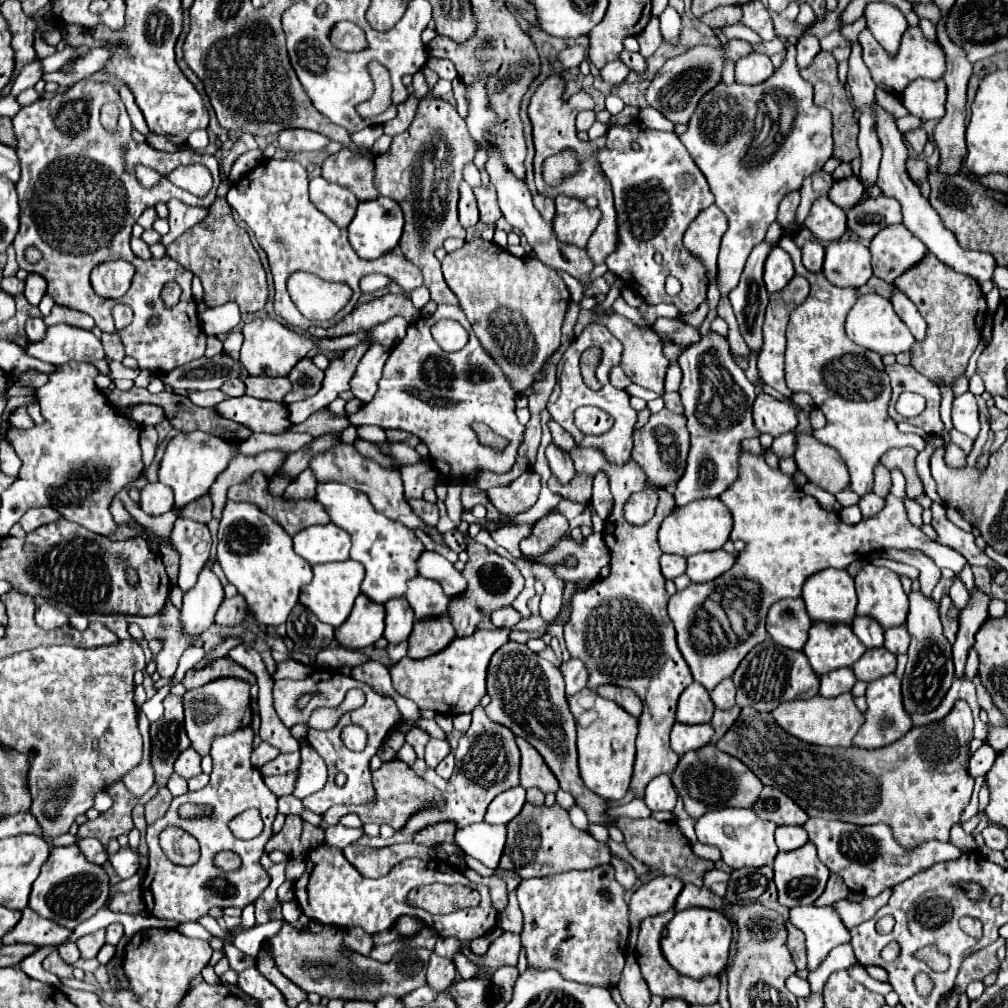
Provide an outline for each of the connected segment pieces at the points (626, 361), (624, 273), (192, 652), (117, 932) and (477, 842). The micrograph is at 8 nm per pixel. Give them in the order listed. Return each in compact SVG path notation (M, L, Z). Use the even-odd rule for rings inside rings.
M580 309L580 317L578 317L578 323L574 327L574 335L580 335L584 331L584 327L588 327L590 323L604 325L624 345L620 367L624 369L624 373L628 377L634 379L636 385L640 385L644 389L650 389L656 395L664 393L664 375L666 375L666 369L668 369L668 359L664 359L664 353L660 351L660 339L656 339L656 335L652 335L652 331L640 331L640 327L632 327L632 323L628 323L628 319L624 319L618 313L592 315L592 311Z
M640 121L612 127L604 149L596 149L594 157L612 185L618 223L618 245L604 263L648 305L670 303L678 307L680 313L692 313L706 299L704 267L694 255L684 251L682 235L688 223L714 203L714 195L702 171L674 131L648 129ZM632 143L636 143L636 149ZM654 253L662 255L662 265L654 261ZM668 275L682 283L682 291L676 297L664 291Z
M190 647L190 649L186 649L184 655L182 655L182 659L180 659L178 671L176 671L176 675L174 675L174 683L180 683L182 677L184 677L184 673L186 673L188 669L196 667L196 665L204 659L204 655L206 655L206 653L204 653L202 647Z
M110 923L110 925L106 927L106 941L108 941L110 945L118 945L118 941L120 941L122 935L124 935L124 929L122 929L120 923Z
M472 823L456 831L456 845L470 857L478 859L486 867L496 869L506 843L506 827Z

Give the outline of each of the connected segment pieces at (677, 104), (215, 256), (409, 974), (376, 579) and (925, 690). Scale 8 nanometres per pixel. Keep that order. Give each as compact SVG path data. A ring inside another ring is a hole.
M732 39L724 47L696 45L696 47L688 49L686 53L676 55L664 63L664 67L658 71L658 75L654 77L654 81L648 87L646 99L654 109L658 109L672 123L688 123L688 119L690 119L690 115L694 115L700 99L708 91L712 91L712 87L716 87L716 83L720 83L724 63L726 61L738 63L744 55L750 55L752 51L754 51L754 47L744 39Z
M218 199L218 203L212 207L210 215L188 229L184 235L180 235L172 245L166 247L168 257L178 261L182 267L192 271L202 279L204 285L204 299L202 303L206 307L222 305L226 301L240 303L242 313L254 313L264 307L268 297L266 287L266 273L262 269L262 263L258 259L258 253L254 251L250 243L250 235L246 229L242 229L230 211L230 205L226 199ZM208 251L208 253L206 253ZM250 305L250 307L248 307Z
M284 925L282 931L270 939L270 945L272 945L272 953L274 953L274 961L276 961L278 969L292 983L296 983L302 991L318 993L320 997L328 997L328 999L344 999L344 1001L350 1001L350 999L378 1001L380 997L386 997L386 995L404 997L404 995L412 993L414 989L418 989L426 983L426 967L428 967L428 959L432 955L432 951L428 951L428 949L404 949L404 951L400 951L400 955L396 955L388 963L380 963L380 961L376 961L372 957L364 957L356 951L350 951L350 955L346 955L344 945L342 945L342 933L340 933L340 929L332 929L332 927L322 927L320 933L314 933L312 929L298 931L292 925Z
M318 483L316 499L324 505L330 521L348 531L348 535L352 537L350 559L360 561L366 567L362 593L376 603L386 603L394 597L402 597L406 593L406 581L418 575L416 559L420 557L420 551L424 551L424 545L420 543L420 539L416 539L412 529L380 515L372 507L368 495L354 491L344 483Z
M910 591L910 611L906 619L906 627L910 633L908 647L908 665L902 679L902 695L904 707L908 713L914 711L932 711L938 707L942 697L952 685L954 679L954 663L952 663L952 645L942 633L940 623L940 605L932 597L926 597L922 591Z

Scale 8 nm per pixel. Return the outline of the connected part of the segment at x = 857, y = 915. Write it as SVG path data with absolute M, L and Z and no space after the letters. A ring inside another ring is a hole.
M892 889L882 891L882 893L876 895L876 897L866 897L866 899L860 901L860 903L838 901L838 903L834 903L834 905L836 905L836 911L838 911L842 923L844 923L848 929L852 929L852 927L856 927L856 925L860 925L860 923L872 919L874 913L876 913L882 905L886 905L890 893L892 893Z

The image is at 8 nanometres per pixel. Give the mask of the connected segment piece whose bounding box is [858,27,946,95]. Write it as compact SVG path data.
M912 27L908 29L904 35L902 35L902 41L900 41L900 47L898 47L898 53L896 55L888 55L884 51L884 47L880 47L880 43L876 43L876 39L872 37L872 33L868 29L864 29L858 37L860 45L862 45L862 59L866 63L866 67L870 69L872 73L872 79L874 83L892 93L892 95L902 95L902 91L906 89L906 85L918 77L926 77L926 79L940 79L946 71L946 63L944 63L944 51L938 43L932 43L928 41L922 31L918 27Z

